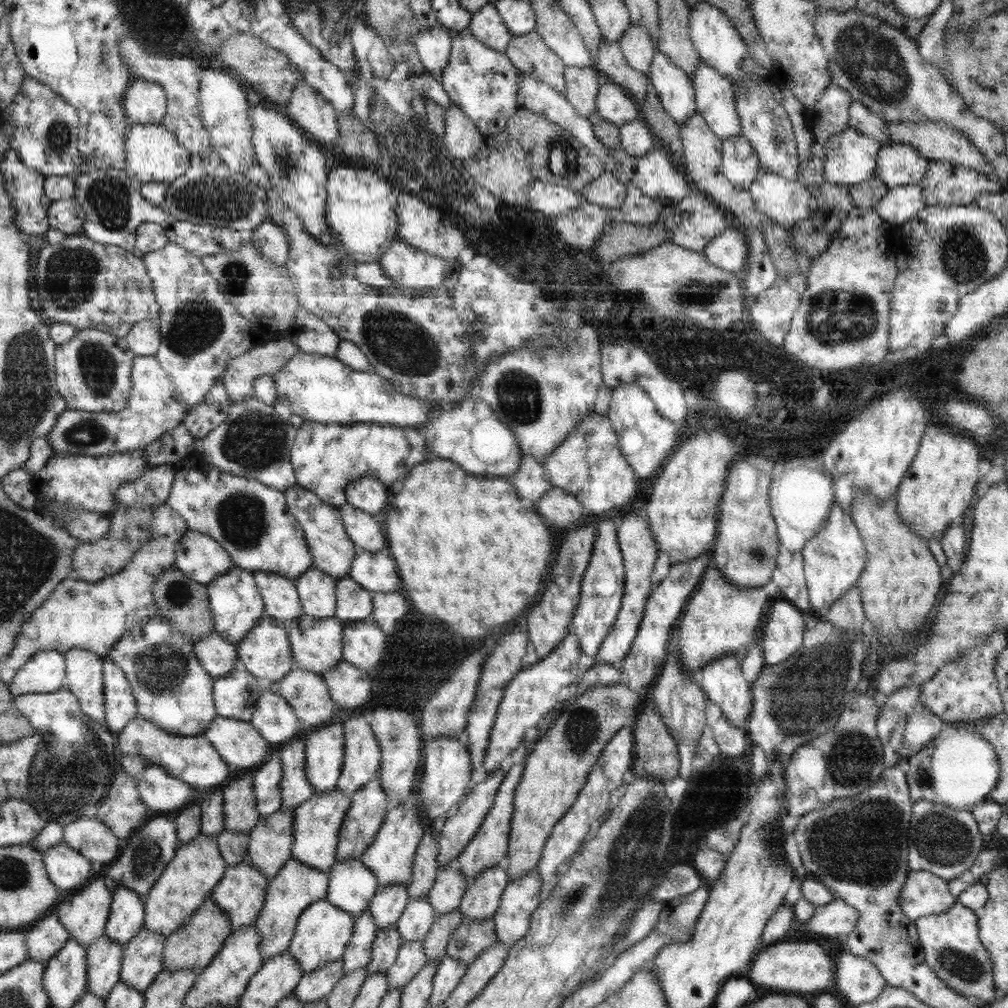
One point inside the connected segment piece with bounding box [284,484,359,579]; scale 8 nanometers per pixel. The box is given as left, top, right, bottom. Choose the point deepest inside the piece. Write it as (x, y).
(332, 550)

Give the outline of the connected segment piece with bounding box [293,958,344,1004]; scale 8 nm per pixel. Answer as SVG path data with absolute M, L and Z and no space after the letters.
M341 958L336 962L329 962L322 968L304 973L293 993L304 1004L325 999L332 992L334 985L344 976L342 965Z

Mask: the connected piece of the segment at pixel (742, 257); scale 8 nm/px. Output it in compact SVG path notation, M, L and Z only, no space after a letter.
M733 225L722 230L718 237L708 242L708 246L701 252L708 259L708 263L740 276L746 267L748 250L746 235L742 235L742 232Z

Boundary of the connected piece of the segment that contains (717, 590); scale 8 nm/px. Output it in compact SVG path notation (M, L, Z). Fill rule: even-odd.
M711 564L705 570L700 584L686 603L684 616L678 620L675 634L678 635L679 661L683 668L694 674L709 662L723 654L737 654L755 640L756 628L772 600L761 588L738 588Z

